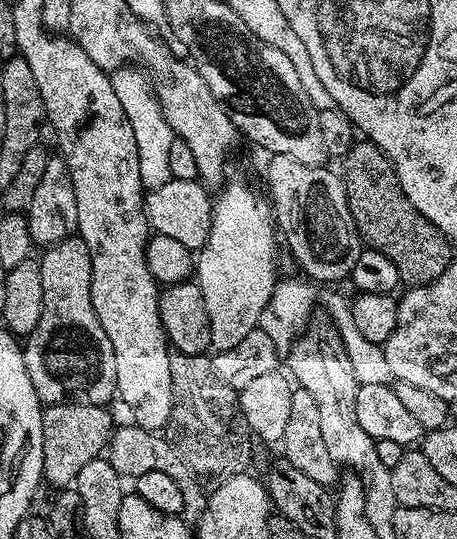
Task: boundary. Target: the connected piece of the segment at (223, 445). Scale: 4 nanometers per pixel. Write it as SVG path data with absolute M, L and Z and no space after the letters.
M173 349L170 350L168 362L170 364L172 409L171 417L165 428L165 435L183 459L190 476L195 479L197 477L208 486L207 488L211 489L237 474L246 472L247 459L238 449L241 441L240 429L243 429L238 390L228 387L227 383L223 383L218 376L214 375L212 360L206 354L179 352Z

